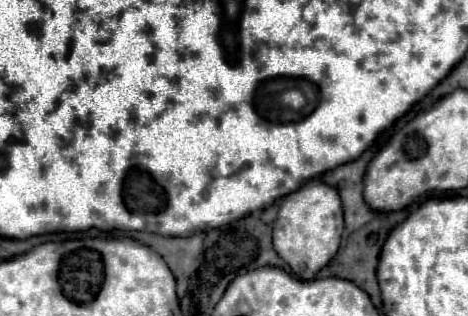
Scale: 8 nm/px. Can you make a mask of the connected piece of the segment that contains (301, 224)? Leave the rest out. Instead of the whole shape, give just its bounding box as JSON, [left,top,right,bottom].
[274,180,344,280]

